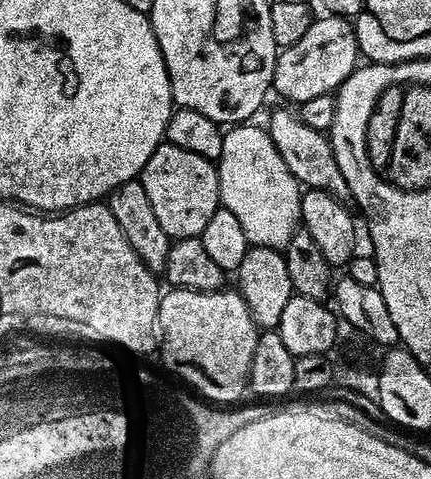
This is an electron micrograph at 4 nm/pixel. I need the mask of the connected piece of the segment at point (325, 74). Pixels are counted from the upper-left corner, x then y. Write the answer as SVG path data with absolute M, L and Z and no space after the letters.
M324 16L313 20L311 28L304 33L303 39L299 39L299 43L291 43L291 47L282 49L277 54L272 92L278 93L285 100L282 102L300 103L333 93L358 68L359 40L349 26L352 24L343 17Z

